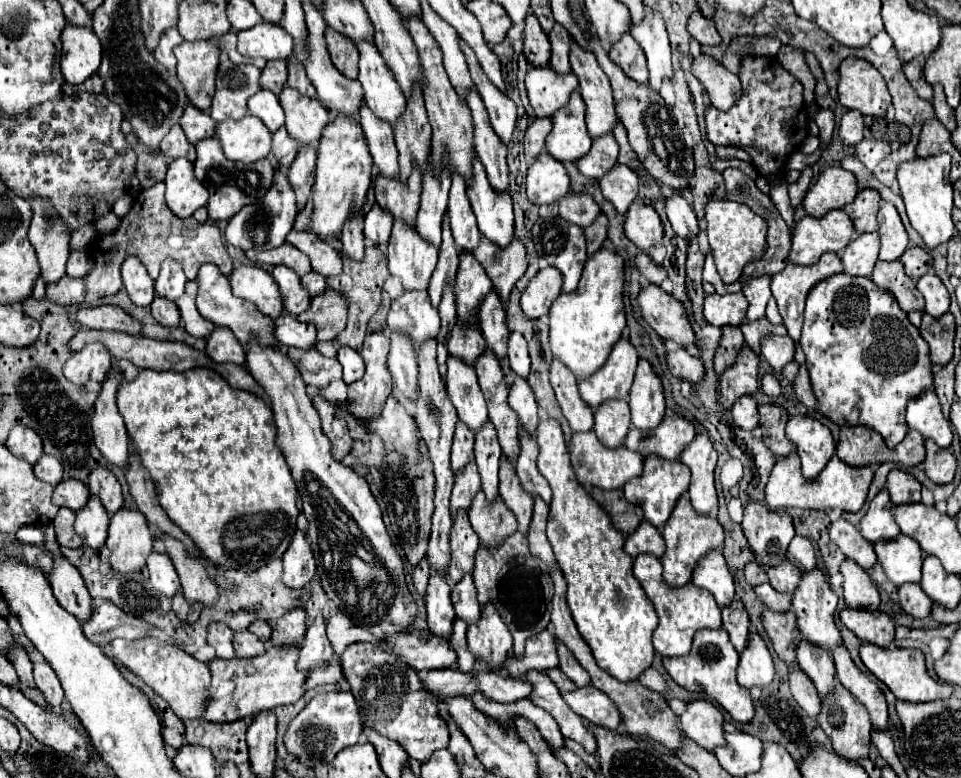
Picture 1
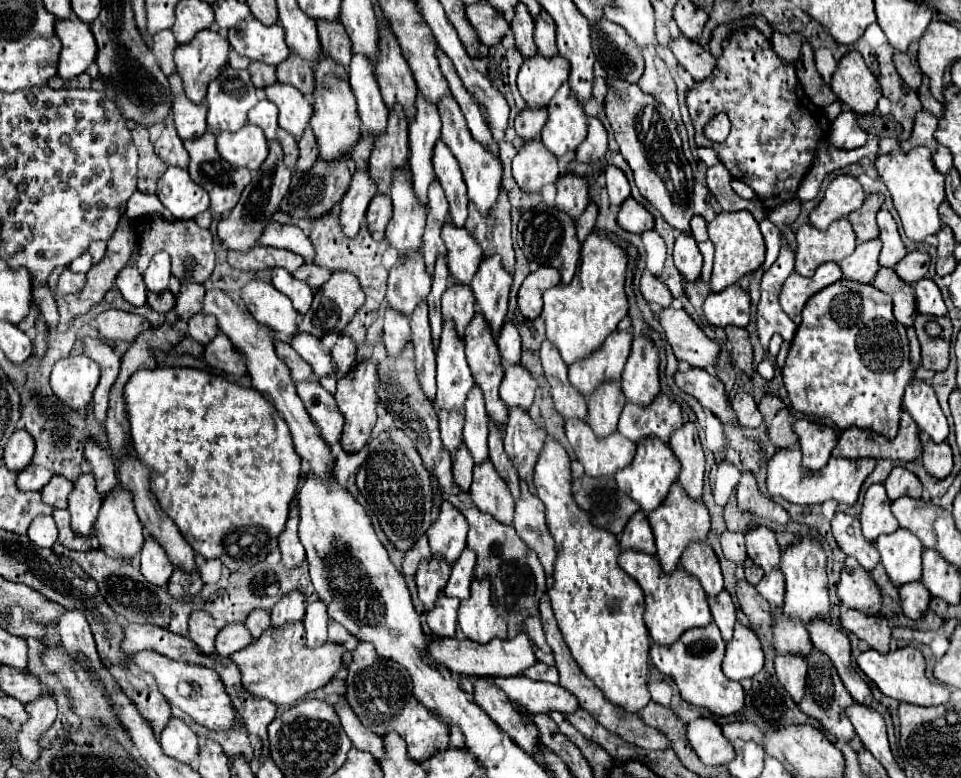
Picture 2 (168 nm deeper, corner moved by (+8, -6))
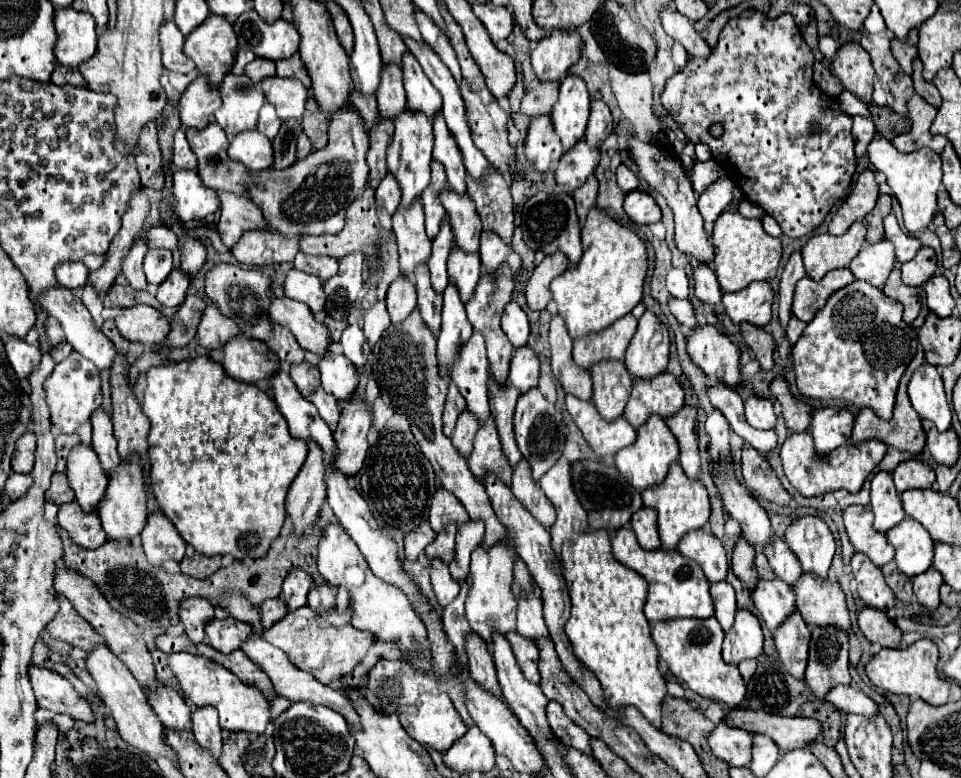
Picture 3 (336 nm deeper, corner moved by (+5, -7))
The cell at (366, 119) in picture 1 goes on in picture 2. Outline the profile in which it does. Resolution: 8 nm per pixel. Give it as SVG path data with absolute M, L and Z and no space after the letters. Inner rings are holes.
M354 54L348 72L350 72L350 86L358 100L358 114L362 126L374 136L378 136L386 128L388 110L378 90L374 66L370 66L370 62L362 58L362 54Z

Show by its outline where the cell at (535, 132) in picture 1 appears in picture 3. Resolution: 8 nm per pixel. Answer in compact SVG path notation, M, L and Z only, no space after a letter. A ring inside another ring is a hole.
M533 83L533 87L525 93L521 101L521 113L535 119L541 115L549 115L557 101L559 87L545 87L545 83Z

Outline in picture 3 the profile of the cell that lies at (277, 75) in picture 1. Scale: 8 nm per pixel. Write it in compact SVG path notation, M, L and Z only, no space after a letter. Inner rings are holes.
M257 57L257 59L253 59L253 61L245 67L245 75L247 75L249 79L253 79L255 83L259 83L261 79L275 75L275 63Z

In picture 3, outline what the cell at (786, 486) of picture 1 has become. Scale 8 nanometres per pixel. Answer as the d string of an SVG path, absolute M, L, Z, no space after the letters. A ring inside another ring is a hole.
M803 431L801 435L789 435L787 441L781 445L781 463L783 463L783 473L789 479L789 483L803 495L803 497L817 497L829 491L845 489L849 493L859 493L863 481L867 475L879 465L883 459L887 447L885 443L869 441L857 447L841 445L837 451L833 451L829 457L821 457L813 449L813 439L809 431Z

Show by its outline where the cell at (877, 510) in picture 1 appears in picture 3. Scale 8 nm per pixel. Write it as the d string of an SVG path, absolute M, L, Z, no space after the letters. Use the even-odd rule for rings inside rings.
M881 471L871 479L871 511L875 515L873 529L881 533L893 529L905 519L905 511L895 491L891 473Z

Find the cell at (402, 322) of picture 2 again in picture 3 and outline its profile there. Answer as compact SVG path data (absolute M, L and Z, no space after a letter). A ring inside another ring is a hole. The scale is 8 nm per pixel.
M399 275L389 285L385 303L387 303L387 311L389 311L393 325L399 325L401 321L405 321L413 313L415 303L417 303L417 293L415 293L413 283L409 279L401 279Z

